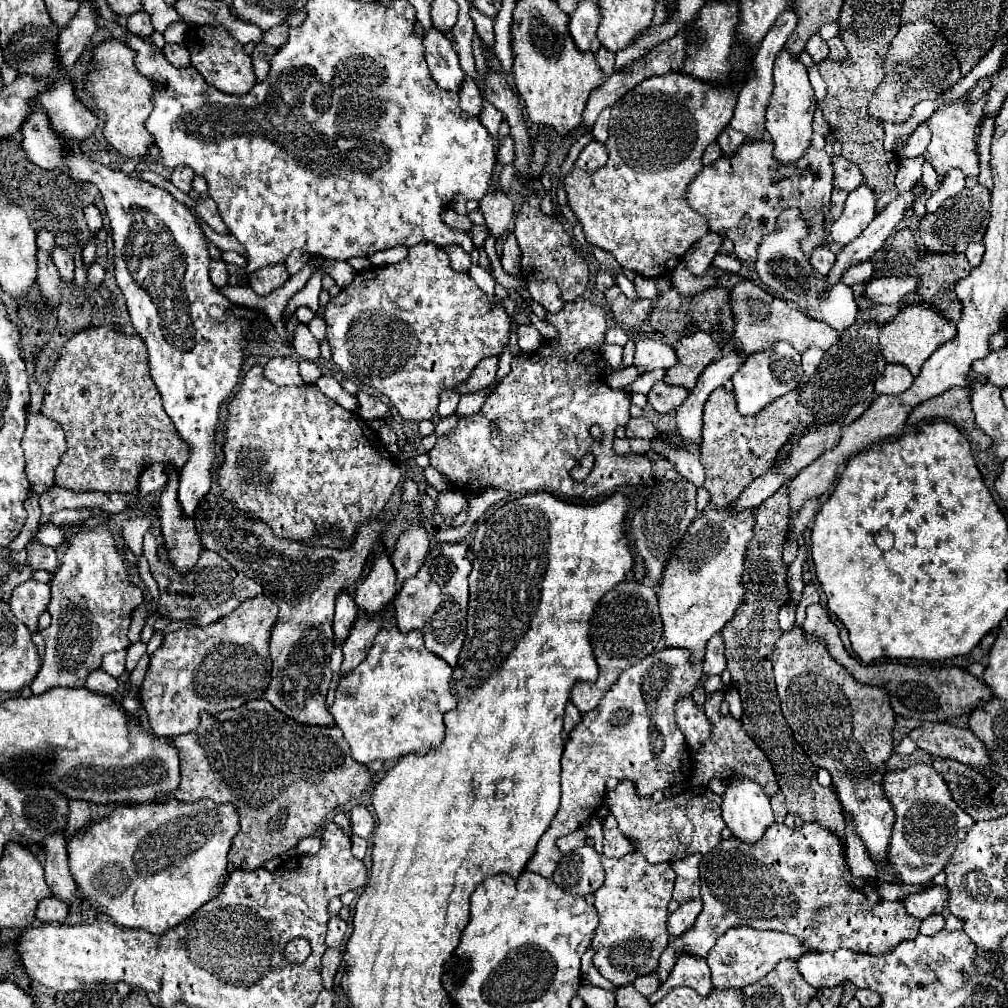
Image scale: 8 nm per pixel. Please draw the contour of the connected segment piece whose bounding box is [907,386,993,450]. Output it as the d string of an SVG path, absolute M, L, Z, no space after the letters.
M955 387L941 396L935 396L917 408L907 418L907 424L917 424L921 420L947 420L959 428L969 440L979 444L981 450L987 450L993 440L975 424L975 416L971 412L970 388Z

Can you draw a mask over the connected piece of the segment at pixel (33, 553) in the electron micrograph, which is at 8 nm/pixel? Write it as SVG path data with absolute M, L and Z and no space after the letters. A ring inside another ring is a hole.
M35 538L27 542L27 566L33 570L47 570L55 572L57 568L57 554L53 548L43 546Z

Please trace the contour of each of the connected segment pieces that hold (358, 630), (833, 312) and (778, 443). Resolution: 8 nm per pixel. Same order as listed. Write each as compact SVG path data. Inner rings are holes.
M391 608L379 616L377 620L367 620L367 616L359 616L355 620L355 626L351 628L351 634L347 636L347 640L343 642L343 662L341 662L341 670L339 670L339 676L345 676L349 674L351 670L355 670L355 666L359 666L359 662L363 662L363 658L367 656L367 650L371 648L373 644L373 638L375 634L379 632L383 620L391 614Z
M795 208L783 210L779 216L779 226L773 234L763 238L759 246L759 258L755 262L755 270L763 284L767 284L777 296L795 302L801 312L805 312L813 320L827 322L837 334L843 334L857 318L857 304L853 300L853 290L843 283L834 285L828 292L817 288L817 278L813 278L813 266L805 258L799 248L799 242L807 238L807 222L803 220L801 212Z
M725 388L713 390L705 404L703 440L699 444L701 464L706 474L703 488L709 490L713 504L727 508L751 480L763 476L767 470L771 470L771 466L775 466L775 458L787 444L789 436L797 428L811 426L813 422L815 414L811 414L811 410L799 402L799 390L793 390L783 398L775 398L771 406L765 406L755 416L743 416L737 412L733 392L727 392Z

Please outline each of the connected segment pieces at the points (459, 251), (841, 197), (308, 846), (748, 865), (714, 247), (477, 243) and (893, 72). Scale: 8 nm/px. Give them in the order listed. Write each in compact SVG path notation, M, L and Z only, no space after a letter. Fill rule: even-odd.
M445 246L443 250L451 258L451 268L455 272L467 272L471 268L471 256L461 246Z
M833 190L831 194L831 216L837 220L843 206L845 206L845 198L847 198L847 192L845 190Z
M305 838L303 842L299 842L299 846L297 846L297 850L299 850L299 854L315 854L315 852L319 852L319 838Z
M805 822L801 830L791 830L785 824L773 824L765 836L755 842L739 842L737 838L721 840L719 846L709 850L701 862L701 898L703 898L703 912L699 914L694 926L675 939L671 939L669 946L663 950L659 960L659 980L665 982L677 962L677 958L687 952L705 958L709 950L715 946L715 940L723 936L733 926L751 926L755 930L779 930L805 940L811 950L835 952L839 948L847 948L853 952L863 954L887 954L899 942L913 940L919 936L921 920L907 914L903 902L887 902L877 894L877 882L871 878L855 878L845 862L843 842L837 838L835 832L823 828L819 822Z
M707 232L703 238L699 238L699 242L695 242L695 246L691 246L691 250L687 250L687 254L683 256L687 268L701 276L709 264L713 262L713 256L717 254L717 250L721 248L721 236L715 232Z
M473 224L473 226L471 226L471 230L469 230L467 234L471 236L471 242L473 242L475 250L479 250L479 248L485 244L487 236L489 236L489 228L487 228L487 224L483 224L483 226L477 226L477 224Z
M901 22L897 36L889 44L883 68L885 78L871 98L869 114L893 124L903 124L911 116L915 104L939 98L963 76L959 60L955 58L955 46L951 46L947 34L931 26L931 22Z

